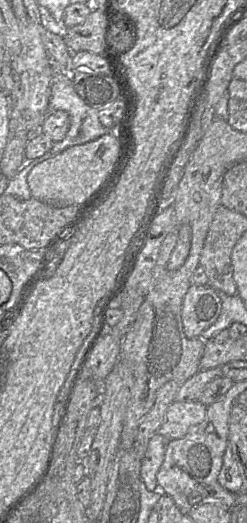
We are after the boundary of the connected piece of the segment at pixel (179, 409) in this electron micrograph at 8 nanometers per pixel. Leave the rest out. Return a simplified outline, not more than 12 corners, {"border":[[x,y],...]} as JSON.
{"border":[[199,400],[172,402],[158,433],[182,438],[203,422],[207,406]]}

